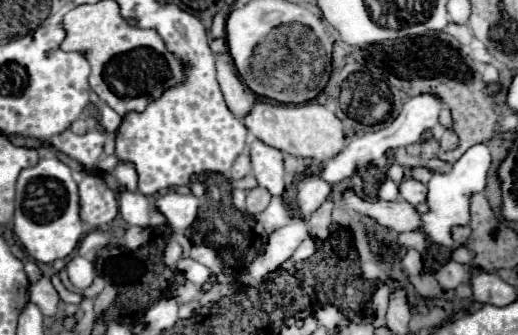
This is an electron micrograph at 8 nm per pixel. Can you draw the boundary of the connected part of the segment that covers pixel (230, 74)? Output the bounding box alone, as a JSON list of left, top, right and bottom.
[217,57,257,119]

